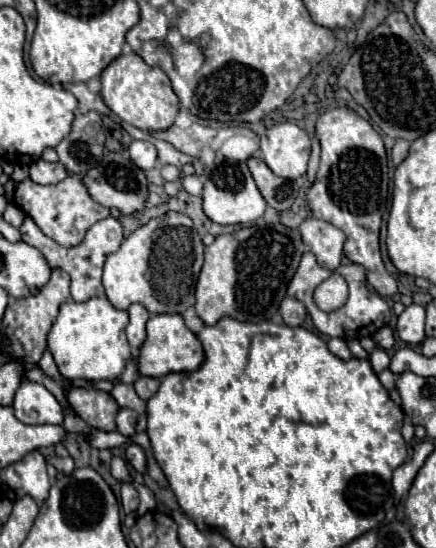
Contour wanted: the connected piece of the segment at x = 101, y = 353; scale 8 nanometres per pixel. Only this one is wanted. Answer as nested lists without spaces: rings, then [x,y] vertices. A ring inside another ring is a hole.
[[[105,296],[91,298],[83,304],[73,300],[61,304],[59,316],[47,338],[49,352],[53,354],[59,372],[69,380],[119,380],[131,358],[129,342],[125,338],[127,322],[127,312],[113,308]]]

